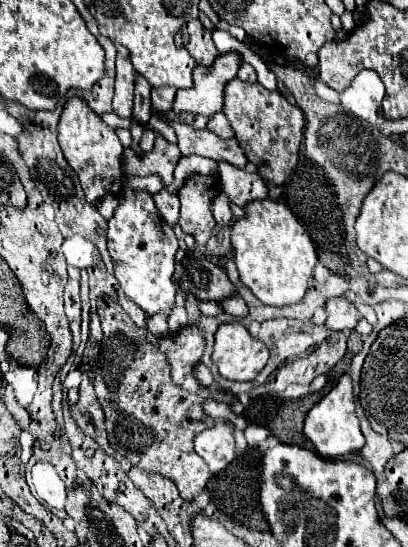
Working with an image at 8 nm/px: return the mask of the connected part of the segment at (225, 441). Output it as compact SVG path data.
M216 422L214 428L204 430L194 438L194 450L210 472L226 468L234 460L234 448L234 428L226 422Z

